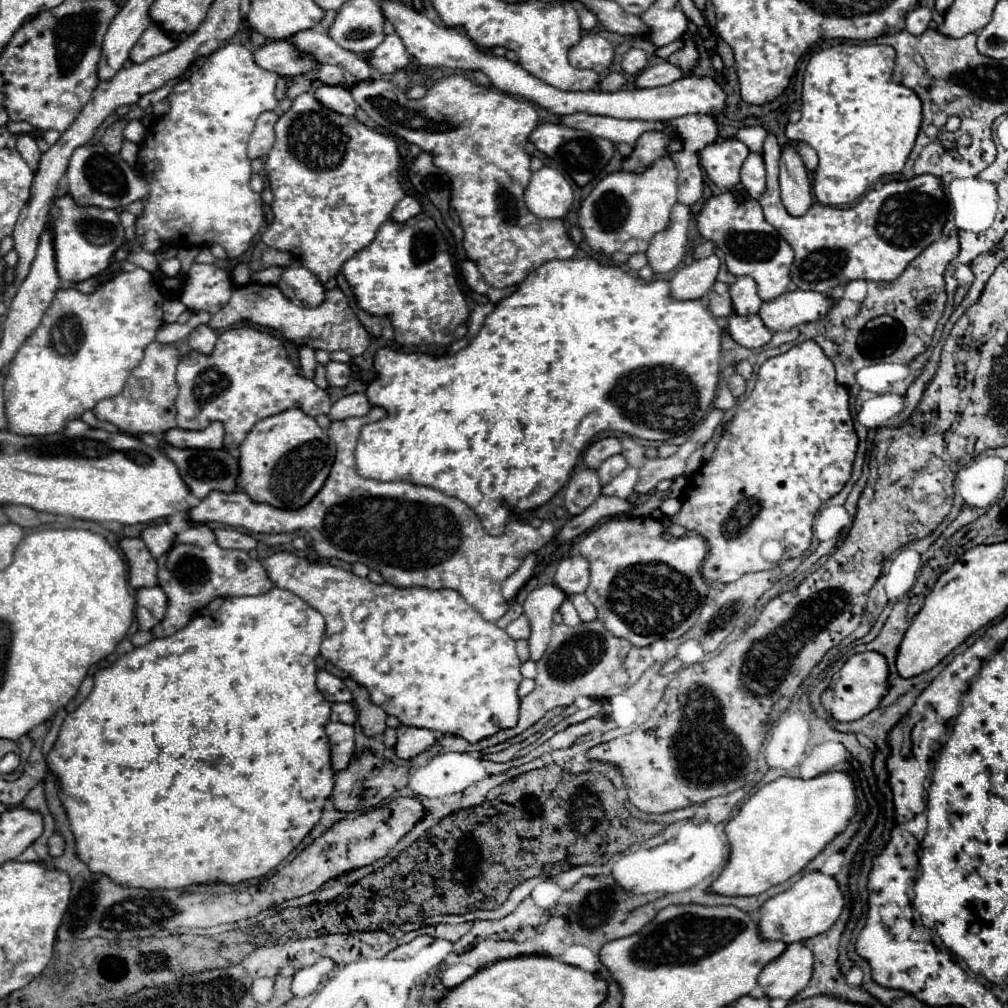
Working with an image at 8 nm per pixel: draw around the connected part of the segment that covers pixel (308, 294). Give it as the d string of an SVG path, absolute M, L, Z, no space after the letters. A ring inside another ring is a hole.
M287 267L277 287L289 301L301 307L317 307L325 297L323 285L305 267Z

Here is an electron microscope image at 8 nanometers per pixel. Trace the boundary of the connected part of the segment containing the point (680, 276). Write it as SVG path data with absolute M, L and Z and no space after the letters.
M709 255L705 259L697 259L691 265L681 267L671 279L671 297L681 301L705 297L717 279L719 265L719 257Z

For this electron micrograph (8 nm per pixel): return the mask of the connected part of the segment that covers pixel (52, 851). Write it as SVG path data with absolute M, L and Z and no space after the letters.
M55 833L55 835L49 839L49 855L51 855L51 857L61 857L61 855L63 855L63 849L65 849L65 839Z

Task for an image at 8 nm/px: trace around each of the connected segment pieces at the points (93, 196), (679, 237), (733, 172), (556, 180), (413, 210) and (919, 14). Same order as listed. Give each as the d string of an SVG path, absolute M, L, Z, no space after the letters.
M83 145L79 147L67 167L69 195L81 207L99 209L123 209L133 201L143 201L149 195L147 181L135 173L121 155L111 155L103 145Z
M677 203L671 209L669 227L659 231L649 241L647 259L655 273L669 273L683 261L683 257L687 253L689 217L691 217L691 209L687 205Z
M725 139L723 143L713 141L701 151L697 151L701 167L707 171L707 177L721 191L735 191L739 185L739 169L743 159L749 155L745 143L737 139Z
M541 167L531 175L525 189L525 203L541 219L559 219L573 205L573 189L561 171Z
M403 197L403 199L395 205L391 217L393 217L393 221L403 223L403 221L407 221L407 219L419 215L419 213L421 213L421 203L419 203L415 197Z
M917 7L911 13L907 13L907 19L905 19L907 27L905 29L911 35L921 35L931 25L931 21L933 21L933 11L927 7Z

